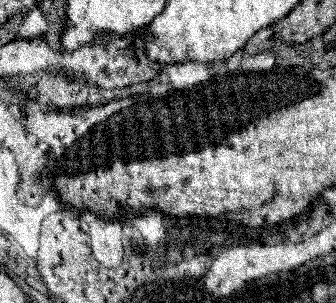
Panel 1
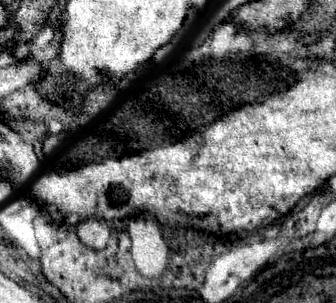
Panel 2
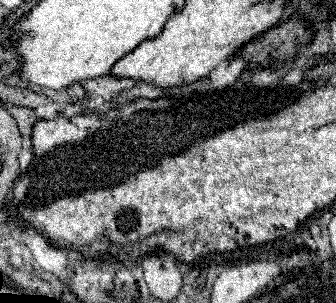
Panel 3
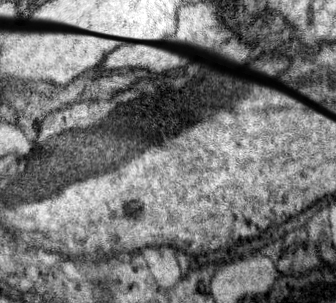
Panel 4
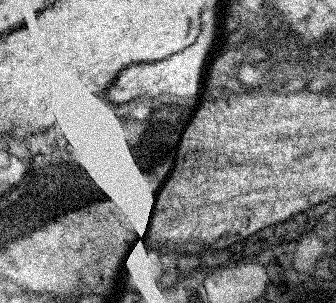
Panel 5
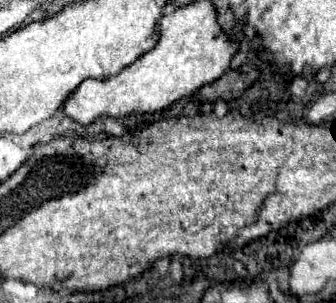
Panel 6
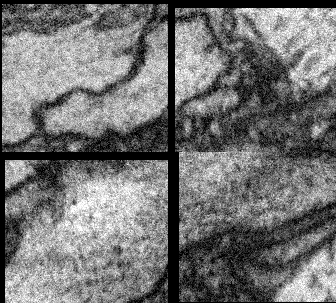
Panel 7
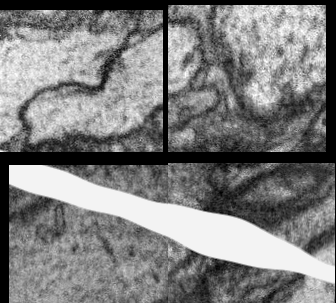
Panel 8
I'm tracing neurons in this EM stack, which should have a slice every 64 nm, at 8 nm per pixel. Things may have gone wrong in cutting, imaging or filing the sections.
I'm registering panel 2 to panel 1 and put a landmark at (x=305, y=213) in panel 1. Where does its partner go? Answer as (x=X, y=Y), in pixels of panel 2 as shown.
(x=300, y=196)

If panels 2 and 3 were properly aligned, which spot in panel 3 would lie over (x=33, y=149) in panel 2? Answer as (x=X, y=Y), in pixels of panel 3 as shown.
(x=17, y=123)

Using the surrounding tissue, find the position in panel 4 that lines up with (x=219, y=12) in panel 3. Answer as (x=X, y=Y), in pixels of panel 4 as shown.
(x=208, y=39)

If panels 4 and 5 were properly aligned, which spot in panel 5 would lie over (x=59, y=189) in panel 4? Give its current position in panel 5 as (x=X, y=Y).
(x=59, y=214)

